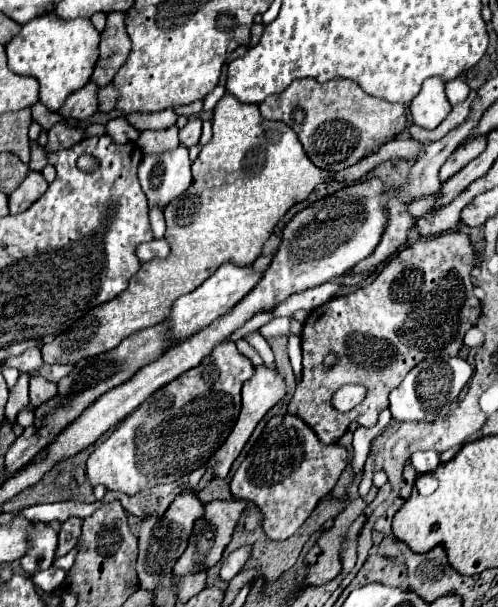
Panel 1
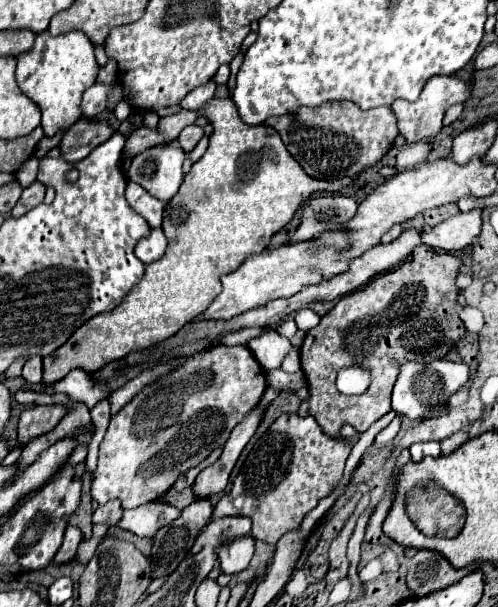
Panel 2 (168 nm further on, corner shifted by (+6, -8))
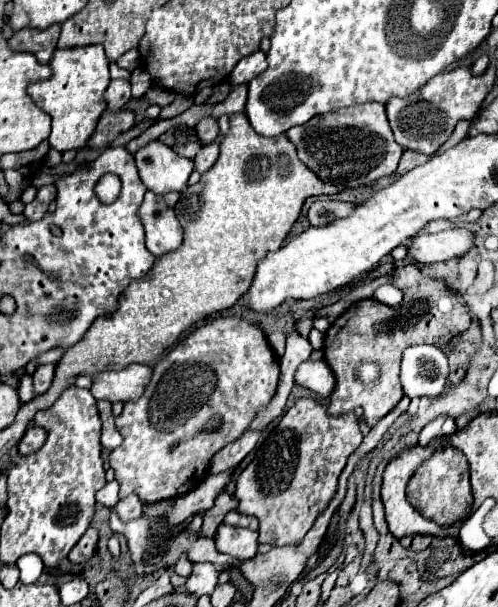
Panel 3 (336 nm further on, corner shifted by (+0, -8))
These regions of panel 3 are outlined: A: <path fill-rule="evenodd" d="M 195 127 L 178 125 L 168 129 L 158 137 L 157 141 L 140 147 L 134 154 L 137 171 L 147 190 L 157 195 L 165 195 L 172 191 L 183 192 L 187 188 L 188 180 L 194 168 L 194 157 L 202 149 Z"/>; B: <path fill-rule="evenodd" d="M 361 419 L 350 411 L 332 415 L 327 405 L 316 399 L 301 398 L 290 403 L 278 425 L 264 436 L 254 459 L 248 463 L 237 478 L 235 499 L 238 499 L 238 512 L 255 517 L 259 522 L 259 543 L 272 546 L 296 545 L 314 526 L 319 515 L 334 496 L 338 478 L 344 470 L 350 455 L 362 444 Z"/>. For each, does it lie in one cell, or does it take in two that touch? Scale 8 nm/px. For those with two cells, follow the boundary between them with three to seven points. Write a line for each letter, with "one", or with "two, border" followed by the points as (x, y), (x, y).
A: two, border (157, 140), (160, 140), (180, 155), (192, 160)
B: one

